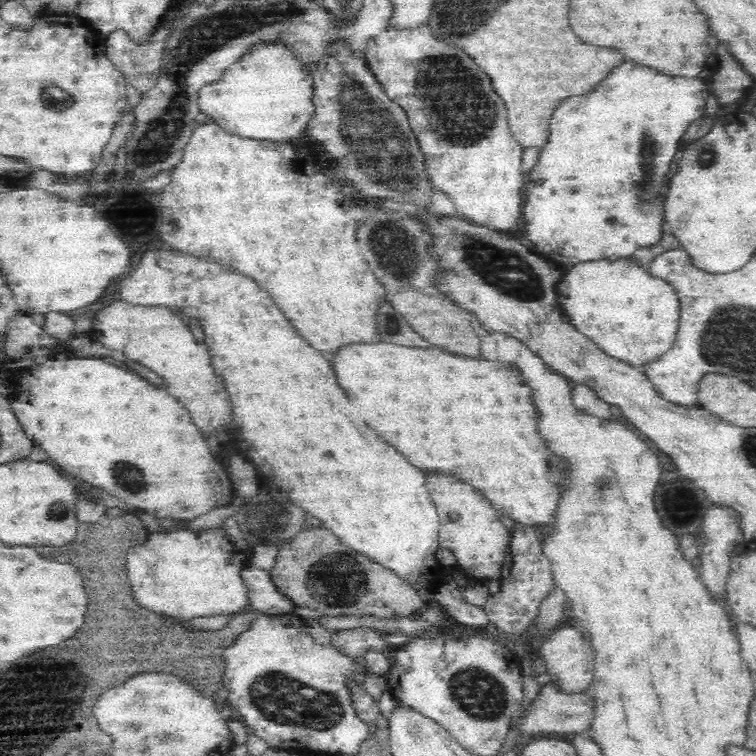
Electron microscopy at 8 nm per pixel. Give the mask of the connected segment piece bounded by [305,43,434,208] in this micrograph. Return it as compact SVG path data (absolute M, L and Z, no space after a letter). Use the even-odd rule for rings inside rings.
M339 43L338 47L334 47L332 50L330 50L330 56L328 56L328 58L324 58L324 60L320 60L320 62L314 65L316 66L316 70L312 70L311 98L314 112L312 115L312 120L310 120L310 122L307 124L305 134L307 136L310 134L310 137L324 145L324 149L329 155L336 157L336 160L338 160L338 168L342 170L342 176L344 176L348 182L352 182L352 186L354 186L355 191L356 188L360 190L359 195L368 197L374 200L376 203L378 203L381 199L391 198L395 202L398 202L405 207L431 207L431 197L434 188L429 183L428 177L425 175L424 155L420 154L420 146L416 144L416 138L412 136L412 130L410 130L410 126L408 126L408 118L406 118L407 115L405 110L401 106L398 106L398 103L393 102L393 100L388 98L388 95L385 94L381 84L376 81L374 74L368 70L365 59L360 60L359 58L354 58L351 55L351 52L349 52L349 50L347 50L345 47L346 45Z

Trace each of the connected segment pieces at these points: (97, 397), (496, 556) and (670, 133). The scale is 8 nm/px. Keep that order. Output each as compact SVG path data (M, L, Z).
M102 358L48 360L44 364L22 362L19 366L30 368L16 376L16 390L12 382L10 396L14 398L16 392L16 398L10 408L34 446L44 450L50 456L50 464L58 466L68 478L82 480L110 496L122 498L130 506L164 519L192 520L212 508L228 504L232 494L228 494L230 482L224 468L214 460L206 440L192 424L188 410L164 390Z
M430 474L426 478L426 488L430 490L430 496L440 514L440 547L452 551L458 563L456 569L469 580L498 580L511 542L511 534L498 520L496 510L476 490L472 490L472 486L452 476Z
M626 60L596 84L592 92L564 100L554 110L550 140L526 184L524 226L533 252L542 254L546 260L556 260L560 264L556 268L565 273L574 264L587 260L608 256L628 258L637 249L656 245L662 238L662 202L658 200L662 176L668 174L678 142L690 122L703 116L708 96L710 90L700 78L666 76L654 68Z

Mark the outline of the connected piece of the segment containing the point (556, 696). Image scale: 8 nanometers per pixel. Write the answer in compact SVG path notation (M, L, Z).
M552 682L541 686L540 693L530 706L523 712L522 720L518 724L510 724L509 730L516 730L518 734L527 734L531 737L538 737L541 733L562 733L579 734L583 733L593 721L593 701L590 695L585 692L578 694L562 694L559 688Z

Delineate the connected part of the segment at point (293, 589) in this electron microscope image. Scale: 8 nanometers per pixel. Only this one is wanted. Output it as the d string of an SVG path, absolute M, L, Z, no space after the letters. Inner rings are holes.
M305 528L294 538L279 546L276 563L269 573L276 588L287 596L297 609L310 608L323 616L354 616L363 618L375 616L384 620L402 618L402 616L419 617L420 611L427 605L427 600L420 598L407 582L398 579L392 571L380 567L366 556L342 546L336 537L326 528Z

